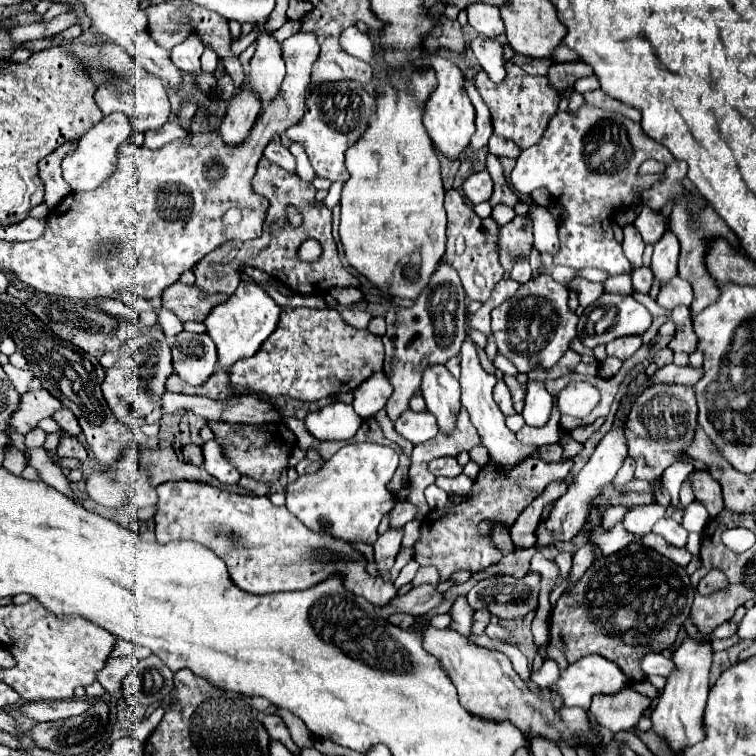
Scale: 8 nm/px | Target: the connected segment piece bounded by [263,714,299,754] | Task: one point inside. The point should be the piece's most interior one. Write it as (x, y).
(273, 724)

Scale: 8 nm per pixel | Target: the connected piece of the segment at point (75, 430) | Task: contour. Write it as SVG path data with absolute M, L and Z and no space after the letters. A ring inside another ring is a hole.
M63 408L63 410L55 412L53 420L55 420L55 422L57 422L65 432L69 432L69 434L73 434L73 436L79 436L79 434L81 434L81 426L79 426L75 414L71 414L71 410Z

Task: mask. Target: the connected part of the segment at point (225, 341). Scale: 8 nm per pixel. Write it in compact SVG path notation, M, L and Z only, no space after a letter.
M241 282L235 294L229 296L225 304L219 304L217 308L213 308L205 320L207 334L213 338L217 346L217 354L219 354L217 364L221 368L231 368L237 360L251 358L277 328L279 314L281 314L281 308L273 302L273 298L265 290L261 290L257 284Z

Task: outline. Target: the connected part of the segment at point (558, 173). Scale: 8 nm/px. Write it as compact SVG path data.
M589 102L577 112L557 110L539 144L523 150L511 172L511 184L519 192L529 194L545 186L563 208L565 220L561 220L559 226L559 252L553 258L555 264L577 270L603 268L611 276L631 270L621 246L613 240L611 224L619 208L629 208L635 200L641 200L645 190L665 178L665 174L639 176L639 166L649 158L663 160L665 164L675 160L663 144L647 138L641 124L627 116L591 106Z

